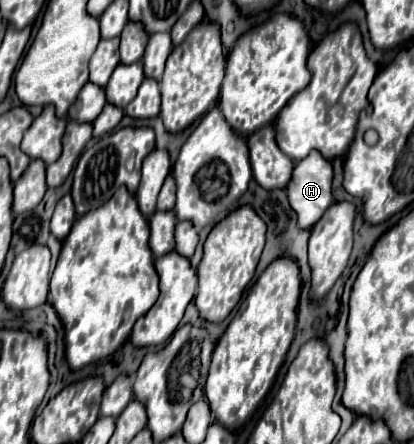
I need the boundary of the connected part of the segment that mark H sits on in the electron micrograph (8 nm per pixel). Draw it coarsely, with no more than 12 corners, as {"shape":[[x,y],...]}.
{"shape":[[314,152],[286,192],[310,230],[334,202],[332,164]]}

